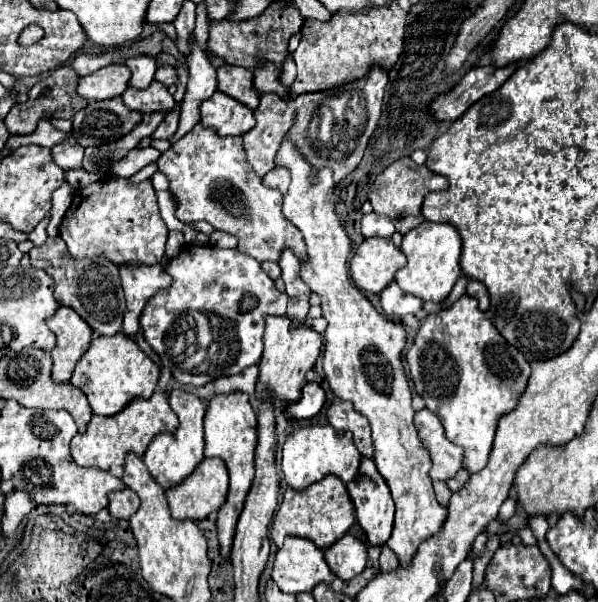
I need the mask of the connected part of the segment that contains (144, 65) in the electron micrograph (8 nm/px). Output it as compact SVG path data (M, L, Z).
M130 57L126 61L126 67L132 71L132 87L134 89L146 89L150 87L154 73L156 73L156 61L152 57Z

